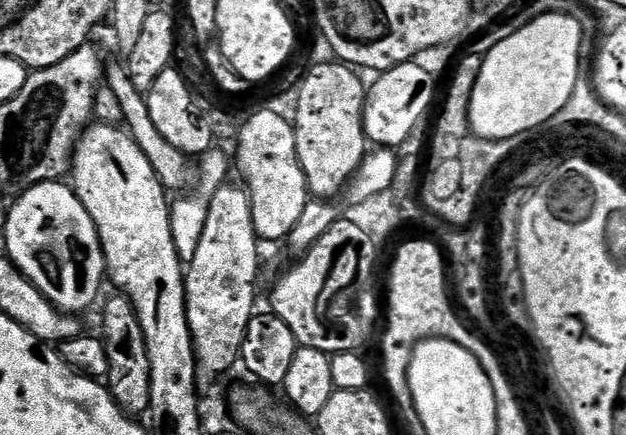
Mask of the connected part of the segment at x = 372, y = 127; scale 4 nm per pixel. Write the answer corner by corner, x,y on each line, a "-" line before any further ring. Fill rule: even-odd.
417,61
405,62
391,70
383,70
368,90
366,110
362,113
362,123
367,139
378,148
397,148
423,121
426,109
434,102
434,78
418,66

